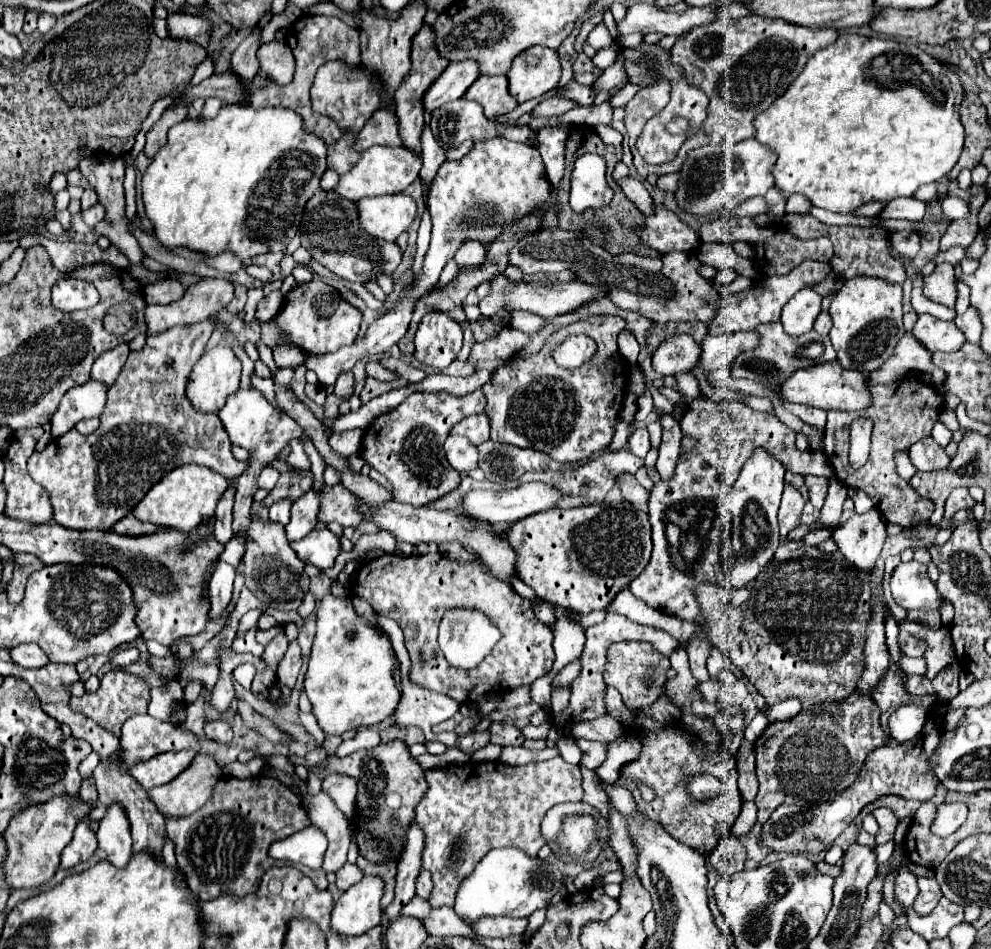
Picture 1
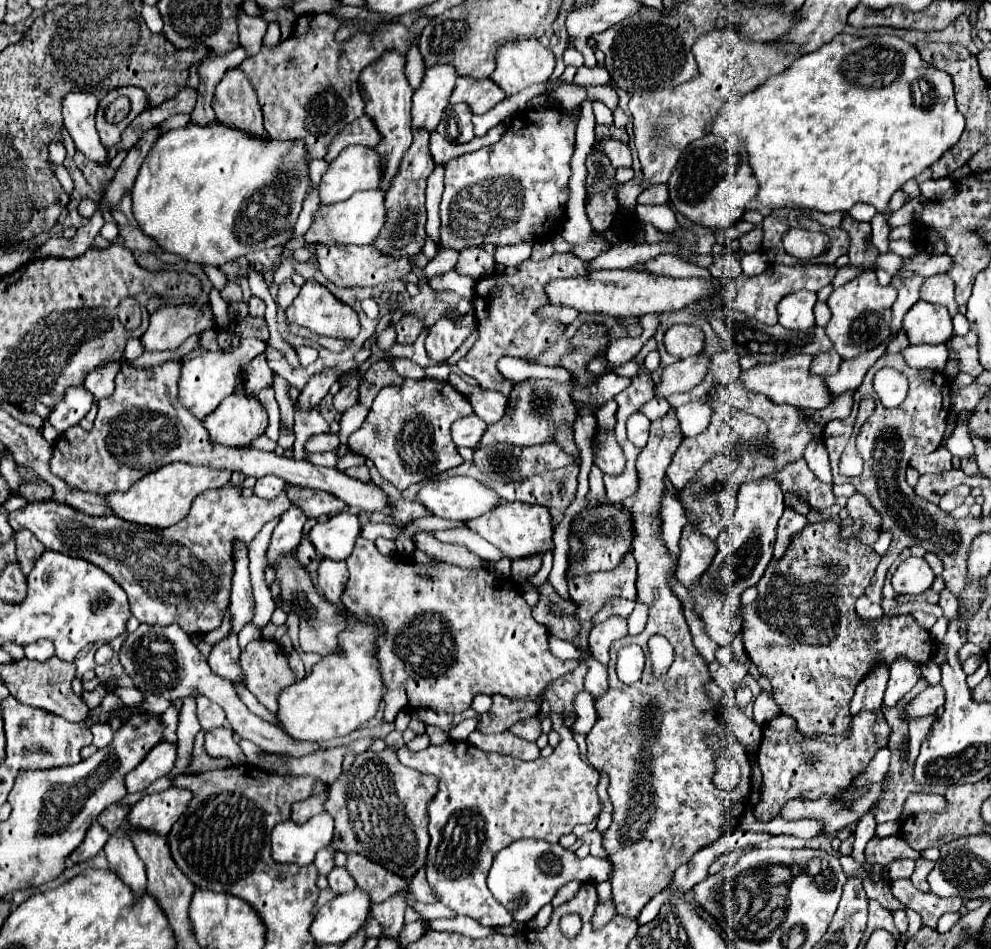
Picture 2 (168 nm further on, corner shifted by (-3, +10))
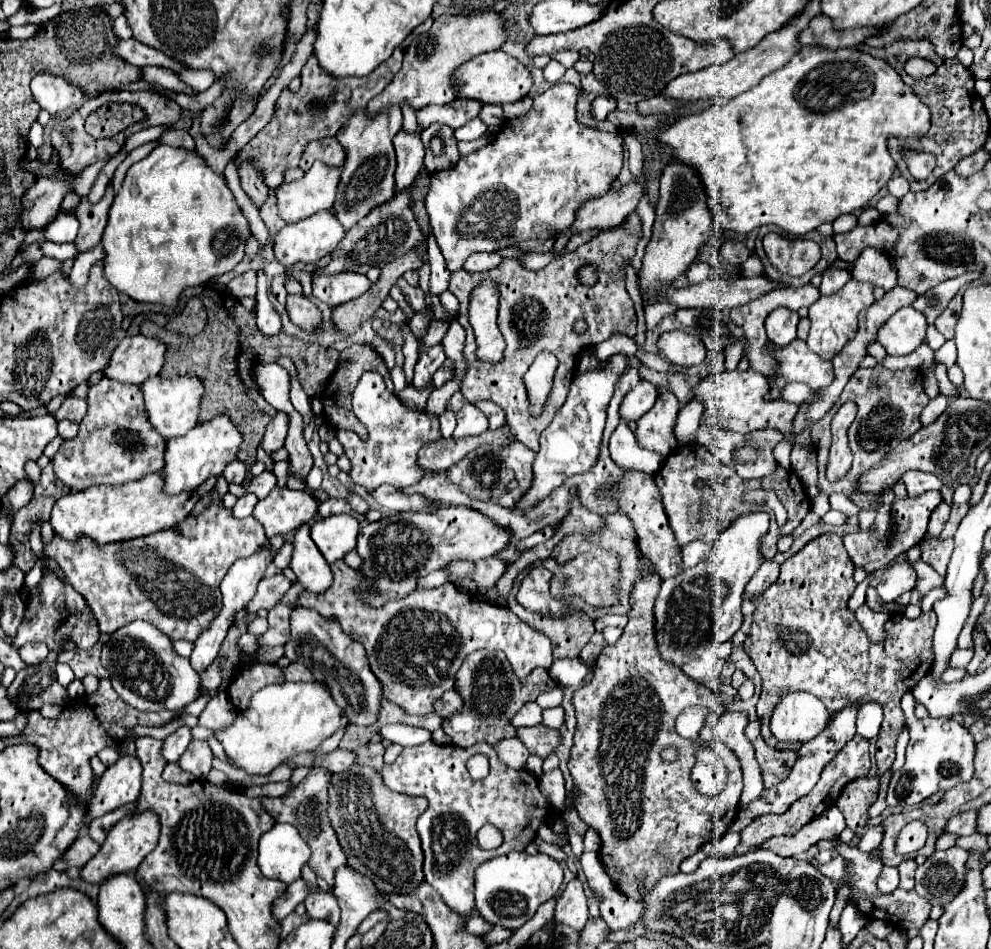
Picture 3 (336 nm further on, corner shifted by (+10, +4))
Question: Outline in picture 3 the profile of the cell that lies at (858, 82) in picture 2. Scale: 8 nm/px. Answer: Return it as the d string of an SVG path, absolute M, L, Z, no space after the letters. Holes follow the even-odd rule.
M804 46L798 56L794 56L782 70L768 74L766 78L760 80L754 88L738 94L726 104L712 104L700 114L694 116L684 116L676 120L666 132L660 134L660 140L668 146L674 148L674 160L686 162L698 170L698 174L704 180L706 194L708 194L708 208L714 216L714 230L716 234L722 232L738 232L738 234L748 234L754 228L760 228L764 224L774 224L778 226L784 234L792 236L804 236L806 232L814 230L822 222L832 222L840 214L856 214L864 210L870 202L872 196L878 194L882 186L892 178L896 170L896 162L892 160L888 152L888 138L898 136L898 138L924 138L930 130L930 108L916 96L916 92L902 82L900 74L892 64L886 60L880 60L876 56L870 56L866 52L860 52L856 48L842 48L842 50L830 50L830 48L820 48L820 46Z

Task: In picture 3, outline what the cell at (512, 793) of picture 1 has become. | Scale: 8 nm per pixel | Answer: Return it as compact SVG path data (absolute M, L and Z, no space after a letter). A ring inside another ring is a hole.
M436 742L410 746L404 748L392 764L384 764L382 776L386 786L394 792L428 798L428 808L418 818L418 834L424 850L424 882L430 884L442 896L446 906L458 916L478 914L474 904L476 868L486 860L506 852L524 852L526 846L536 838L538 828L552 822L552 812L554 816L560 816L576 808L578 794L578 790L572 788L566 794L564 808L556 810L540 792L538 778L534 774L506 766L500 762L492 746L484 742L472 748L458 748L454 744L440 746ZM474 752L484 752L490 760L490 774L482 780L472 780L466 768L466 762ZM486 824L494 824L504 834L504 842L496 850L482 850L478 846L476 832Z

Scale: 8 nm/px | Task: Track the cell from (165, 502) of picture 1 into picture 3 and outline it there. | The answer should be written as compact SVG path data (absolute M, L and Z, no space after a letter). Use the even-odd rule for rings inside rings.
M148 474L146 478L128 482L126 486L120 488L92 486L82 492L70 492L60 500L56 500L50 512L50 524L54 532L66 540L74 540L80 534L86 534L88 538L100 544L132 540L182 522L214 486L216 486L216 478L208 478L208 482L204 482L200 488L192 492L166 494L162 474Z

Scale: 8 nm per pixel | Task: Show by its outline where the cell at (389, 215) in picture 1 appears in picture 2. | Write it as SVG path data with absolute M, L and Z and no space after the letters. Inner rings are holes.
M365 190L365 192L355 192L349 200L329 204L329 206L319 206L317 212L313 214L311 228L303 234L305 244L335 244L335 246L363 246L371 244L379 230L385 226L385 194L381 190Z

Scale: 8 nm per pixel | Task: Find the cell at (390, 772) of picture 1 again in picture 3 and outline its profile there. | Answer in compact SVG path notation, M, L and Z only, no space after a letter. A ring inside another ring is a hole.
M354 764L346 772L332 774L328 796L328 818L346 852L348 866L370 878L378 890L388 894L412 892L424 880L416 818L426 810L428 800L390 790L382 774L366 764Z

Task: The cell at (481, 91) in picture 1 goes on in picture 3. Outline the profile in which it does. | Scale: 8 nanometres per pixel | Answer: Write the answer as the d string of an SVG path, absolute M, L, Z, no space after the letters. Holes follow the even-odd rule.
M456 98L454 102L450 104L430 104L430 106L424 106L416 112L418 116L418 126L420 128L426 128L434 122L440 122L440 124L446 124L450 128L460 128L464 126L466 122L470 122L472 118L476 118L482 110L482 102L476 102L476 100L470 100L470 98Z

